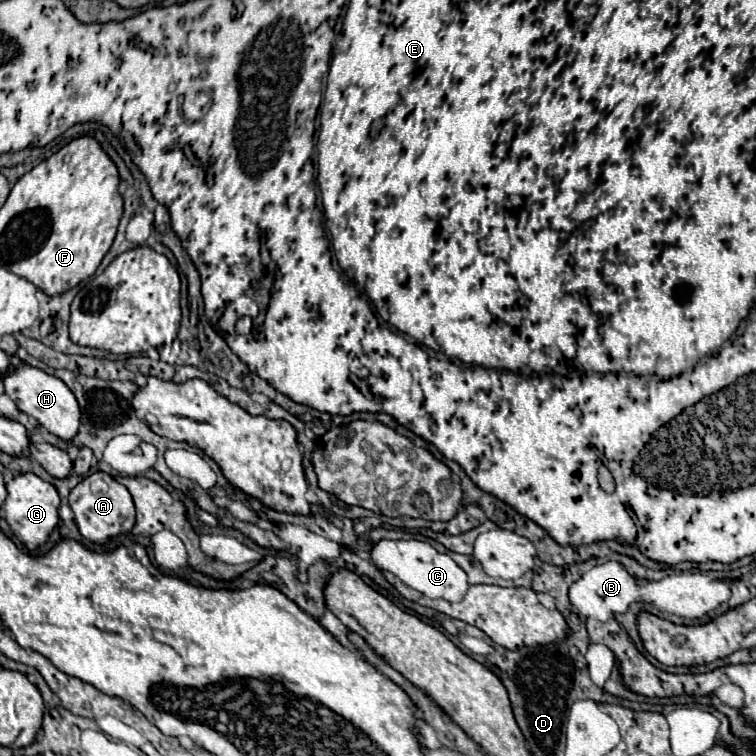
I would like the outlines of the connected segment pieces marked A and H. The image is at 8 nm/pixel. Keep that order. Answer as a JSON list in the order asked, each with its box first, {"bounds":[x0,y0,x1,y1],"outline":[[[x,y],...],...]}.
[{"bounds":[68,471,136,545],"outline":[[[102,471],[88,475],[80,485],[76,485],[70,493],[68,503],[74,511],[74,519],[76,519],[76,525],[82,533],[82,537],[86,537],[88,541],[98,543],[98,545],[106,543],[110,537],[128,533],[136,521],[134,503],[132,503],[132,495],[128,493],[128,489]]]},{"bounds":[2,361,82,441],"outline":[[[22,361],[18,367],[14,367],[14,371],[6,373],[2,381],[6,387],[6,395],[12,401],[16,401],[20,411],[34,417],[52,435],[60,437],[62,441],[72,441],[78,435],[80,423],[82,423],[82,411],[80,411],[80,405],[78,405],[74,393],[64,385],[64,381],[60,381],[58,377],[46,375],[44,371],[40,371],[32,365],[26,365]]]}]

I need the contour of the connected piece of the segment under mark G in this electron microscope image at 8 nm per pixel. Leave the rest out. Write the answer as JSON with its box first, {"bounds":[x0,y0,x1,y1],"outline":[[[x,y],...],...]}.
{"bounds":[4,473,60,551],"outline":[[[32,473],[16,475],[10,483],[6,483],[6,489],[8,489],[8,497],[6,497],[6,503],[4,503],[6,523],[10,525],[10,529],[16,535],[16,539],[28,551],[36,551],[38,547],[42,547],[48,541],[52,529],[60,521],[60,517],[58,517],[60,495],[58,495],[54,485],[42,481],[40,477],[36,477]]]}

